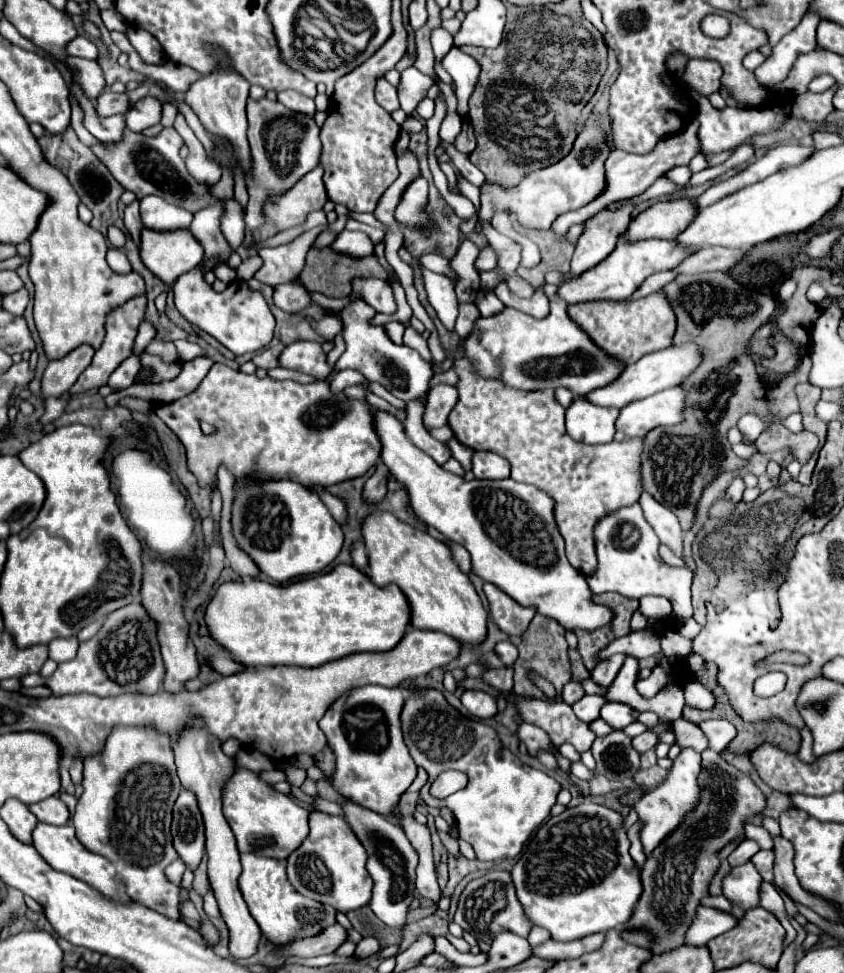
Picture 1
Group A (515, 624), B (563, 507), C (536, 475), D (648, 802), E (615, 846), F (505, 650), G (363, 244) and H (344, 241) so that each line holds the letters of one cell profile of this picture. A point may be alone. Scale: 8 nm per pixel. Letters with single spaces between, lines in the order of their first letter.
A
B C
D
E
F
G H

